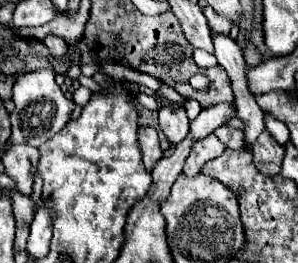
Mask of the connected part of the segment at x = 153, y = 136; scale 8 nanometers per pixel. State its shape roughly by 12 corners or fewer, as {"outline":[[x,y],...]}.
{"outline":[[138,128],[138,146],[146,170],[162,158],[158,132]]}

